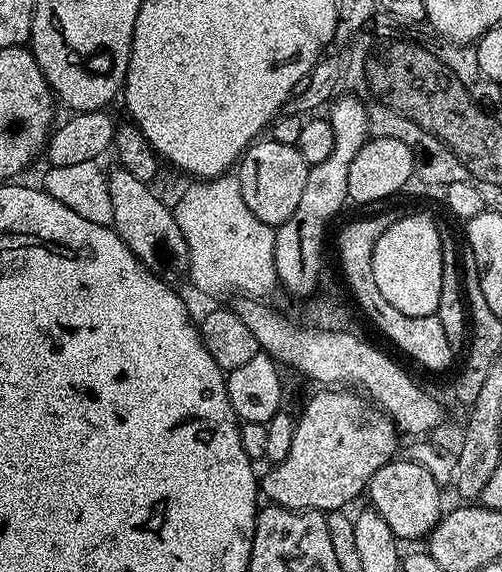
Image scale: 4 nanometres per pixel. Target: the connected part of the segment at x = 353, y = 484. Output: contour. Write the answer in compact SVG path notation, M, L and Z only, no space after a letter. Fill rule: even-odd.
M319 389L319 392L303 407L295 419L293 446L285 461L274 464L271 472L261 479L261 495L268 504L287 507L291 511L321 511L324 513L343 511L360 494L366 492L373 473L396 458L400 432L395 422L384 411L359 403L360 396L351 389Z

